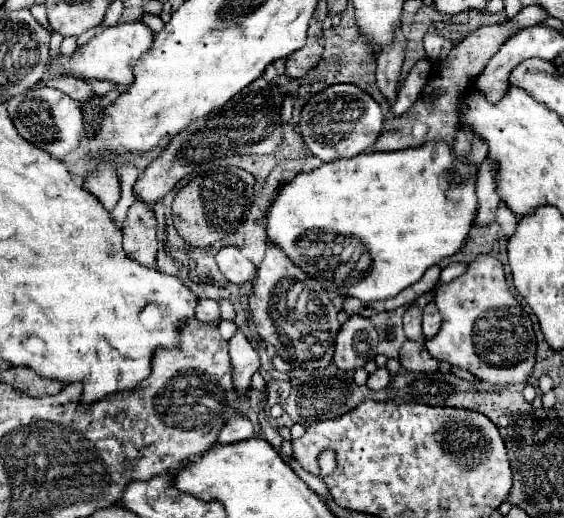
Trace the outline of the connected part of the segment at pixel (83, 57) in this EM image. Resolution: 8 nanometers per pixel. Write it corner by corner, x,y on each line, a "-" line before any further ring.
136,20
136,22
118,24
118,26
106,28
102,34
92,38
86,46
78,48
70,58
60,54
54,60
54,64
48,68
48,74
52,74
52,76
56,76
56,74
84,74
84,76
98,78
98,80
110,80
118,86
130,86
134,80
134,64
152,46
152,42
154,42
154,34
144,22

